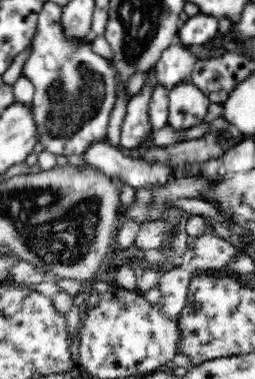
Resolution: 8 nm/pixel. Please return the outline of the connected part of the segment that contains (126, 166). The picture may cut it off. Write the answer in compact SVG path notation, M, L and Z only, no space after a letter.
M108 138L92 143L80 156L82 162L98 168L104 174L122 177L124 183L132 188L148 188L164 184L169 179L171 169L164 165L149 165L148 162L134 159L131 154L109 143Z

